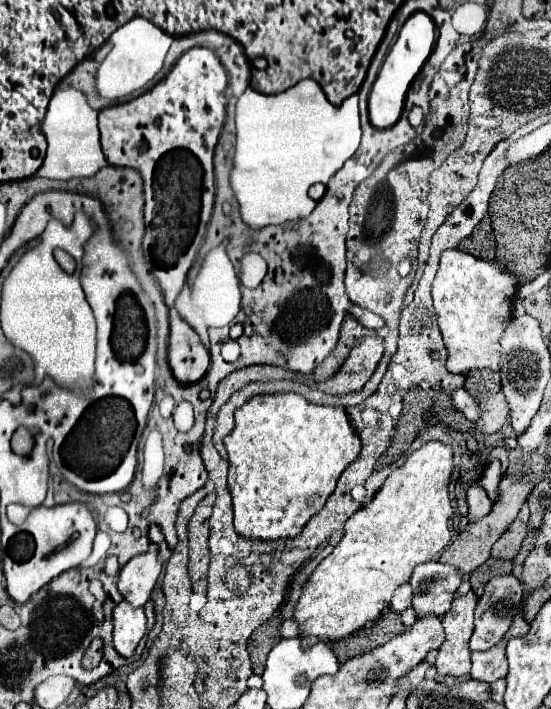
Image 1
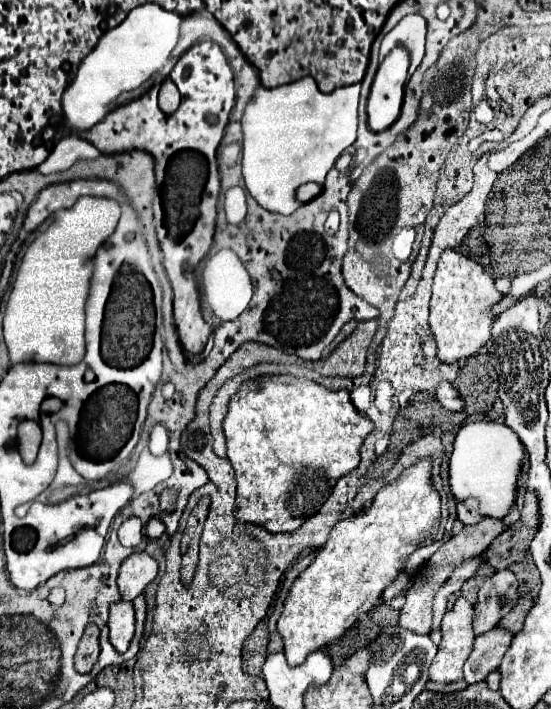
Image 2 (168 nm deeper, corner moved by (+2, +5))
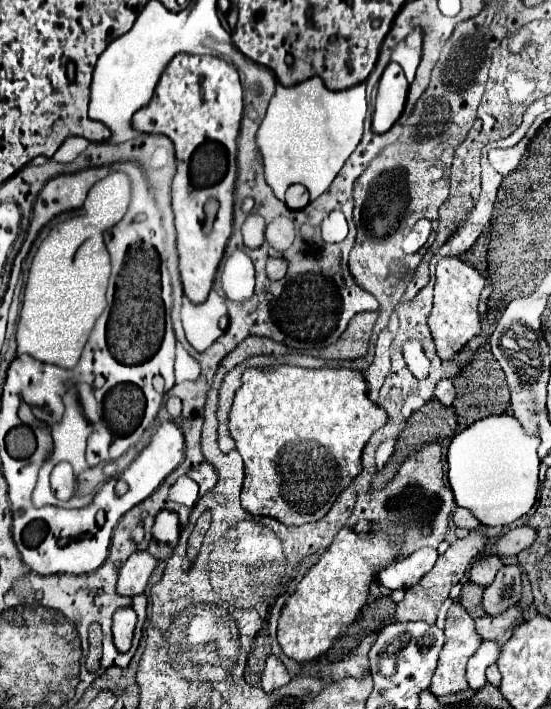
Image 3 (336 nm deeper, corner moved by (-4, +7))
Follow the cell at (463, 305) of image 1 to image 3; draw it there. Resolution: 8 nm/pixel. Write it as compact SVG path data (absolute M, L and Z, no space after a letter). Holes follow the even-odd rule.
M445 256L437 262L437 282L435 282L435 304L429 314L429 328L435 340L437 356L441 360L451 360L461 348L481 332L479 316L479 296L485 288L485 278L467 262L457 256Z

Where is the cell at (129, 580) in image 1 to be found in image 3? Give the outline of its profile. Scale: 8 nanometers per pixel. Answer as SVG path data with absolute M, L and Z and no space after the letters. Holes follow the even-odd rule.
M133 552L129 560L123 564L119 570L119 582L117 582L117 592L121 596L137 596L143 594L149 576L157 568L157 560L147 552Z

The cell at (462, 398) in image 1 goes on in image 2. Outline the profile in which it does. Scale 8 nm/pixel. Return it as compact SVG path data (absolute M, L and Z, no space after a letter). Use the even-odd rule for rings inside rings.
M441 382L437 392L435 392L437 400L441 402L441 406L445 410L451 410L451 412L459 412L463 408L463 400L459 398L459 392L449 384L449 382Z

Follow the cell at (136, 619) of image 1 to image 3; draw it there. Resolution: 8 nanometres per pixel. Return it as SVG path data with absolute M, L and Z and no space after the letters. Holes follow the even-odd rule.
M131 606L119 608L115 612L115 616L113 616L113 638L115 638L115 648L119 652L127 652L131 648L135 624L137 624L137 614Z

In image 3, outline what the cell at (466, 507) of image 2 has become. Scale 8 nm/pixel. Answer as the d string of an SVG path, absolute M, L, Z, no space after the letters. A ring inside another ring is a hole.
M457 508L457 510L455 510L453 522L455 522L455 526L467 528L467 530L475 530L475 528L479 526L479 520L477 520L475 516L471 516L471 512L465 510L465 508Z

